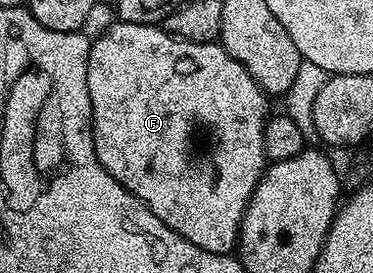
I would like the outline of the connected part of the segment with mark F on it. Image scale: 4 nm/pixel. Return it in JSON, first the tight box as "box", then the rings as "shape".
{"box":[86,22,269,256],"shape":[[[116,22],[113,28],[108,28],[100,37],[92,40],[92,49],[88,51],[88,69],[86,82],[90,90],[92,103],[92,137],[94,150],[98,162],[102,162],[104,169],[114,177],[130,194],[134,194],[145,204],[170,230],[182,234],[186,242],[194,242],[194,246],[202,246],[202,250],[210,250],[214,254],[223,256],[231,253],[237,247],[240,235],[240,223],[244,211],[248,208],[250,198],[258,186],[260,177],[264,175],[266,167],[266,153],[264,150],[264,125],[269,119],[269,97],[250,78],[246,66],[234,58],[230,58],[228,51],[219,42],[199,44],[182,40],[173,36],[171,32],[154,24],[125,24]]]}

